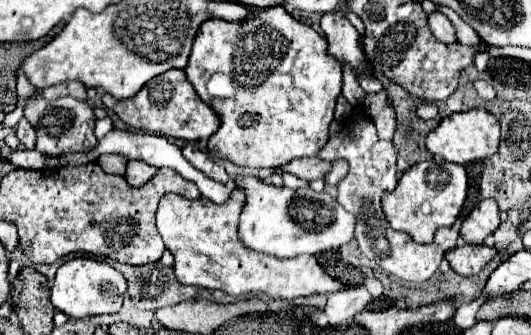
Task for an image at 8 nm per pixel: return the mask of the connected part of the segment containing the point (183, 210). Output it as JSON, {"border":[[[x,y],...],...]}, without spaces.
{"border":[[[235,189],[229,201],[217,205],[205,197],[189,201],[181,195],[165,195],[157,209],[157,229],[165,247],[173,253],[175,275],[183,285],[197,285],[205,289],[221,289],[229,295],[265,293],[271,299],[307,297],[313,293],[335,293],[343,285],[325,273],[313,255],[299,255],[293,259],[277,259],[247,249],[237,239],[239,213],[245,203],[245,193]]]}

